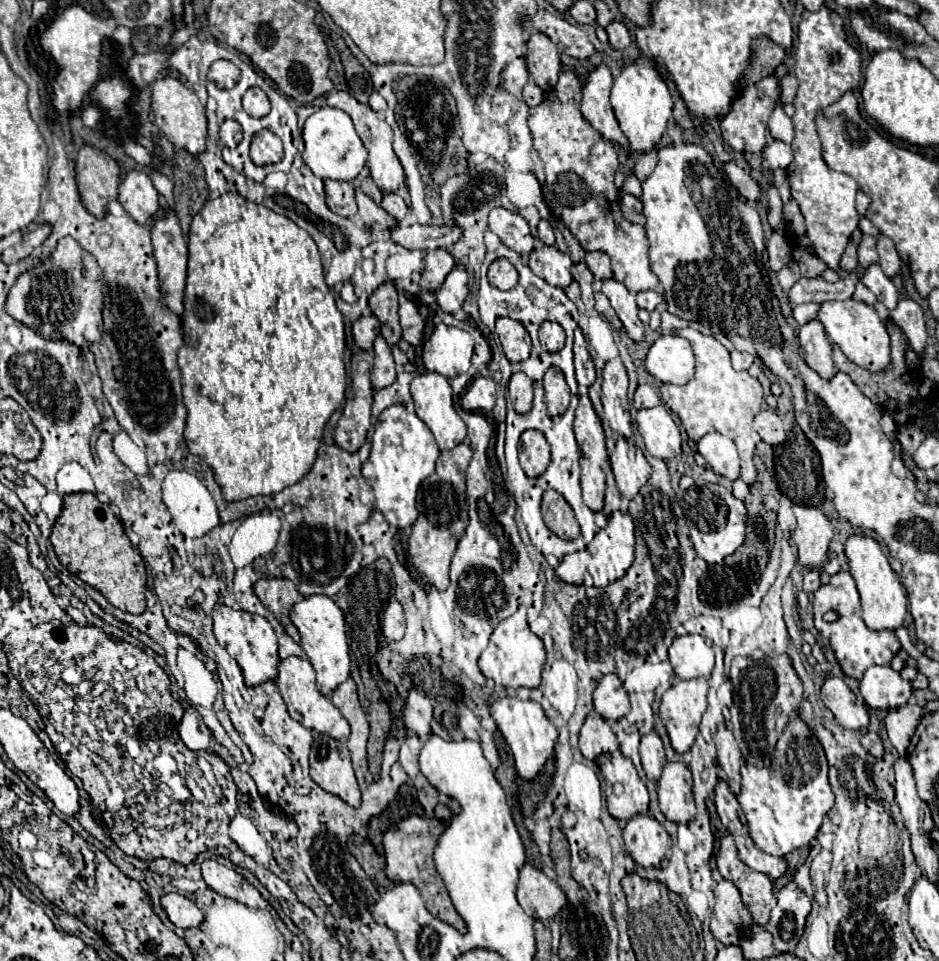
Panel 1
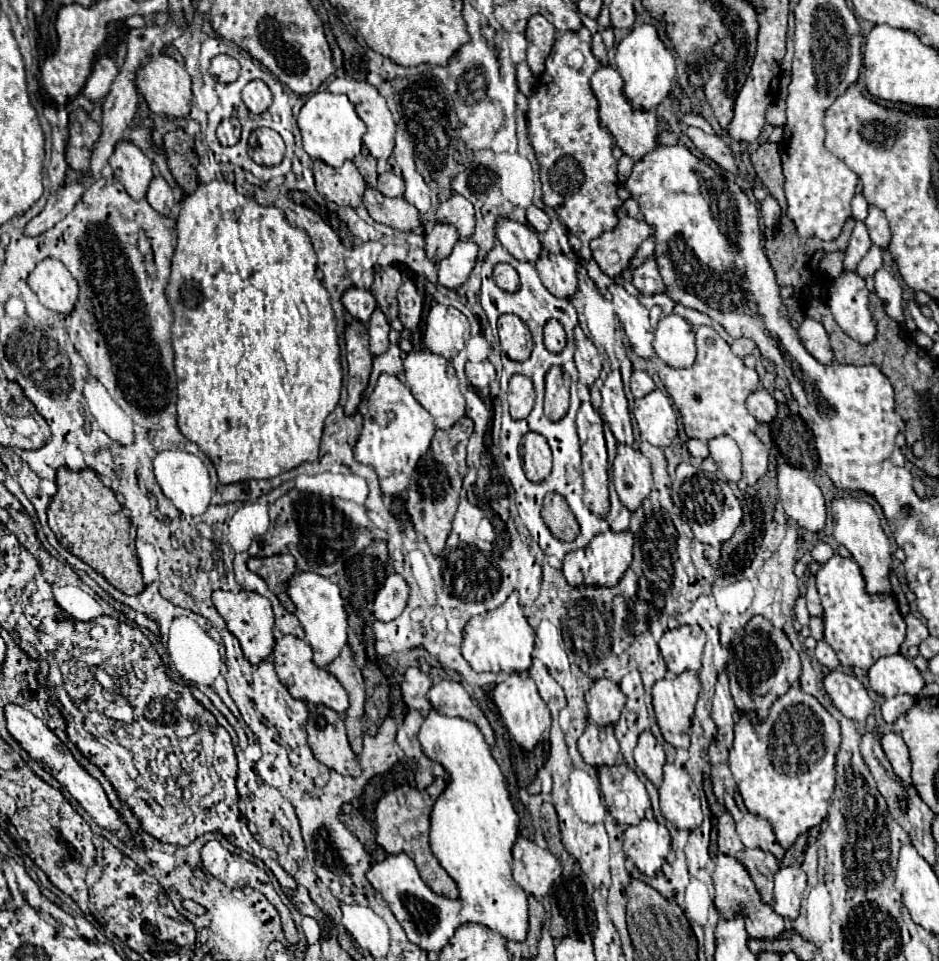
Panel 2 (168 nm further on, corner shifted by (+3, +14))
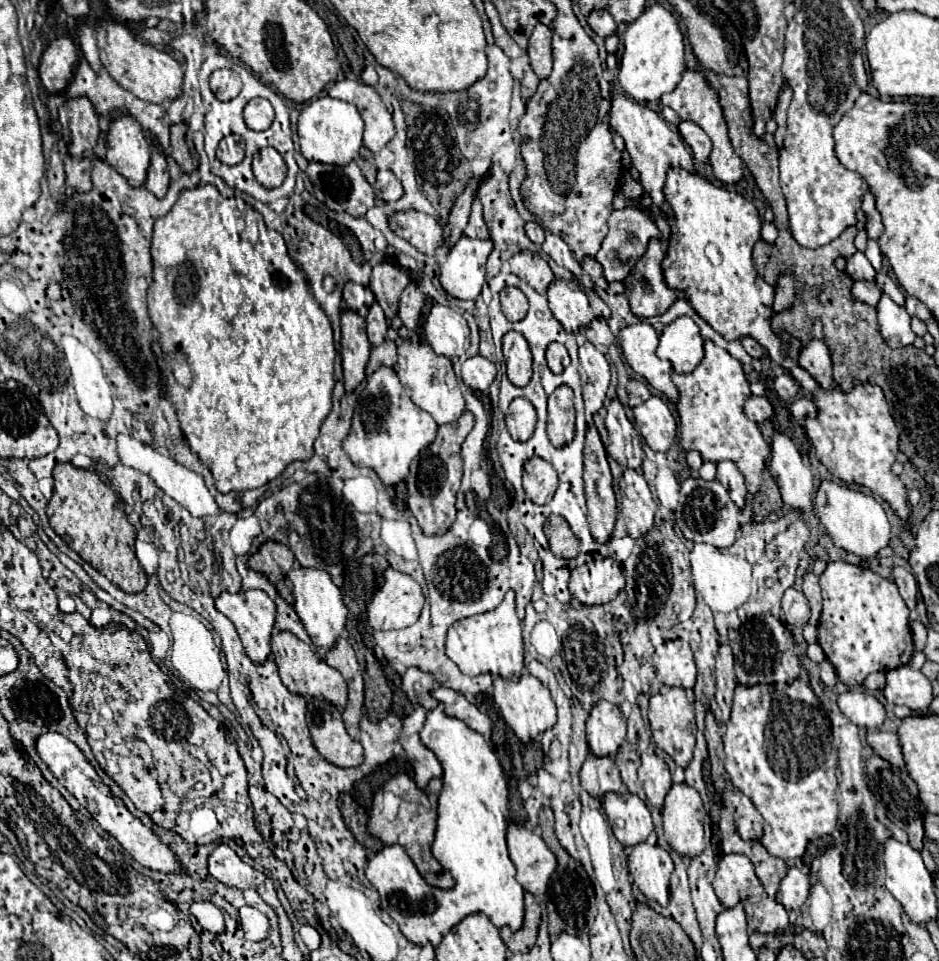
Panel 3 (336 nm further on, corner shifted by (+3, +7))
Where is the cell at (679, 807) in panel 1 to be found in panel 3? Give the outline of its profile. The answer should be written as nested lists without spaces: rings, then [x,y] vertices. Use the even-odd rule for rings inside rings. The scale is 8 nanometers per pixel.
[[[673,784],[661,814],[665,840],[679,856],[695,858],[705,850],[703,818],[707,816],[707,810],[695,788]]]

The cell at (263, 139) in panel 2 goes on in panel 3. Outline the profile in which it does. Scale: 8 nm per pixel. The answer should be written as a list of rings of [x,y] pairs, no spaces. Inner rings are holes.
[[[261,148],[253,158],[253,174],[265,188],[277,188],[283,184],[287,168],[285,160],[275,148]]]

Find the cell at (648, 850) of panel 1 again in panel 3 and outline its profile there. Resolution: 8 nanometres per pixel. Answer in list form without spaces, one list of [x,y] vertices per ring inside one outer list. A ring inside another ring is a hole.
[[[637,844],[629,856],[629,874],[641,894],[665,906],[669,902],[669,876],[673,860],[661,846]]]

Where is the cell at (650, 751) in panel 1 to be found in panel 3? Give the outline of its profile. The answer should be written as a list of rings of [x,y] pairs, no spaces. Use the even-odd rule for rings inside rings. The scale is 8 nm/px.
[[[645,754],[641,758],[641,766],[639,766],[639,780],[645,788],[647,800],[657,810],[661,810],[663,798],[671,788],[671,772],[669,772],[667,764],[655,754]]]

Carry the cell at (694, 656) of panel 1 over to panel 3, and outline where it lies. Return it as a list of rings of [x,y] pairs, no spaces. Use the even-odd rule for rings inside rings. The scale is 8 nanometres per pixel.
[[[669,640],[653,652],[653,668],[665,686],[695,686],[695,658],[687,642]]]

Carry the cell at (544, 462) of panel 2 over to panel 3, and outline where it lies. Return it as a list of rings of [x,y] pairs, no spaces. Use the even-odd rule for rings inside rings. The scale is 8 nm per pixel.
[[[531,458],[525,464],[525,476],[523,476],[523,490],[527,498],[535,504],[549,504],[555,490],[557,490],[557,472],[555,468],[541,460]]]

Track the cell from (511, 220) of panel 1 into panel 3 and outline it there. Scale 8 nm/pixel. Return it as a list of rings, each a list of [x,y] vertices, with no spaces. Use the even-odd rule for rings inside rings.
[[[519,252],[517,256],[513,256],[513,260],[509,260],[509,266],[515,276],[535,288],[539,294],[545,294],[549,284],[555,280],[549,264],[543,258],[533,256],[531,252]]]

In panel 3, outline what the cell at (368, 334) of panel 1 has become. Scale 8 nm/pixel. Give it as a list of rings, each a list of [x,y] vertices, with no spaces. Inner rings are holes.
[[[345,282],[343,288],[343,300],[347,304],[347,308],[355,310],[359,316],[367,316],[369,306],[375,302],[375,296],[369,288],[355,284],[355,282]]]

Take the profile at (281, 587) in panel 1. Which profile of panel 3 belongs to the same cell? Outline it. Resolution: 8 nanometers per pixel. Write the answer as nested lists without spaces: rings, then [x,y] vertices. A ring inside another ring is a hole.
[[[265,540],[261,544],[261,548],[249,556],[247,566],[265,574],[277,588],[277,592],[289,602],[295,602],[293,596],[293,584],[289,580],[289,570],[293,568],[295,562],[295,554],[281,542],[275,540]]]

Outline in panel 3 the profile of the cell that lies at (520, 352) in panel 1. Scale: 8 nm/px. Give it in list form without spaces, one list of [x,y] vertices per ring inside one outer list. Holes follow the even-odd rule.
[[[511,330],[503,338],[503,356],[507,362],[507,378],[515,386],[527,386],[531,380],[531,350],[527,340]]]

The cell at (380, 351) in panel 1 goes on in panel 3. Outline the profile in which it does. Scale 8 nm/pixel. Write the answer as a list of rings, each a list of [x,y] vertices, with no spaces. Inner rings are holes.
[[[377,302],[369,308],[369,314],[367,314],[365,322],[367,322],[369,342],[373,346],[381,344],[385,340],[385,334],[387,334],[387,320],[385,320],[385,314],[383,314],[383,310],[381,310],[381,306]]]

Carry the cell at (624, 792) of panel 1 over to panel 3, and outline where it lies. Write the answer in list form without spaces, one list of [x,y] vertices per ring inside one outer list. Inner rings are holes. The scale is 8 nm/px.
[[[609,794],[603,798],[603,810],[611,830],[621,846],[635,846],[649,838],[653,822],[647,806],[633,794]]]

